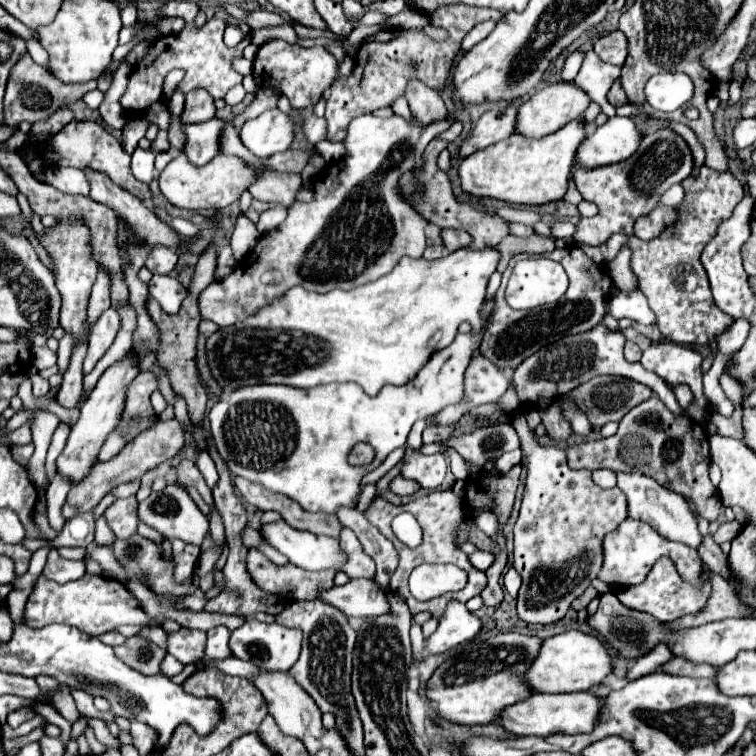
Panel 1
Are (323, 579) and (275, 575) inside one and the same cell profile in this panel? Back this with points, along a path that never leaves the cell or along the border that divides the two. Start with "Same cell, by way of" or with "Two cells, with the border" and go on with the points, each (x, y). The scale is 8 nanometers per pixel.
Same cell, by way of (299, 575)

